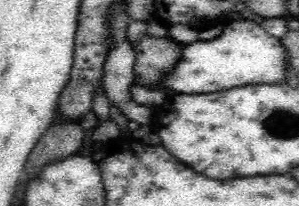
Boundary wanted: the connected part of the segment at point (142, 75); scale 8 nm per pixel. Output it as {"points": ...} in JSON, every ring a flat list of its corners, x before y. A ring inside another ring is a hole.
{"points":[[144,37,134,43,135,78,133,83,138,87,161,85,164,73,176,67,178,59,182,57,182,45,173,39,158,37]]}

